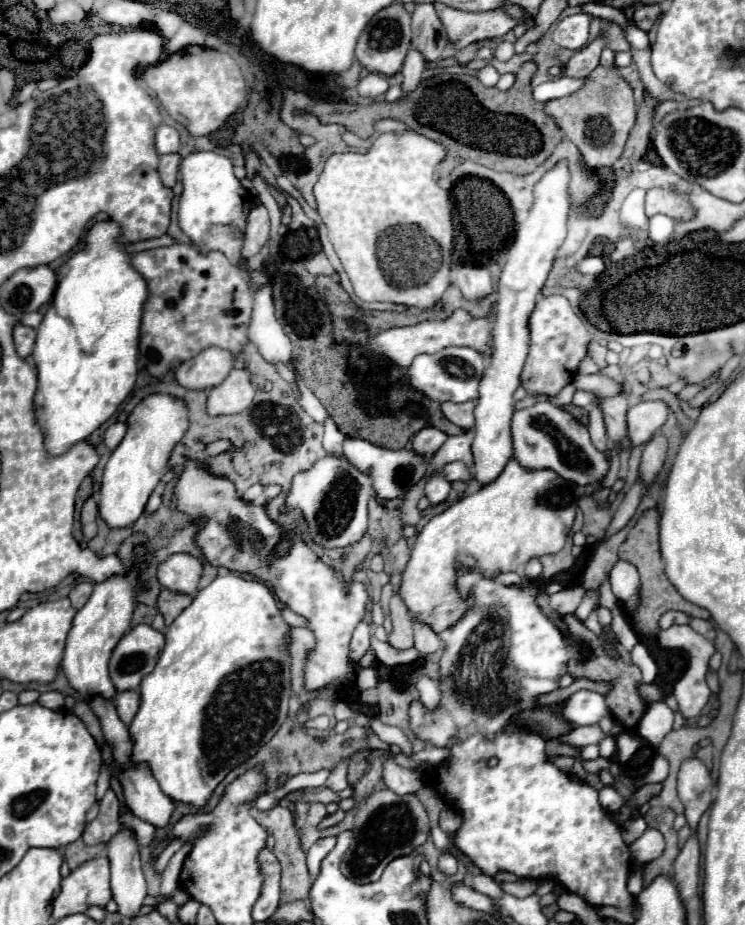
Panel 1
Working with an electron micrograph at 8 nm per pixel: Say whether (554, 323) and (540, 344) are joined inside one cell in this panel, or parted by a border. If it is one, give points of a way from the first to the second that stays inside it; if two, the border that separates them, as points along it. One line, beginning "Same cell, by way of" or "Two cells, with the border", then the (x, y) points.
Same cell, by way of (545, 333)

